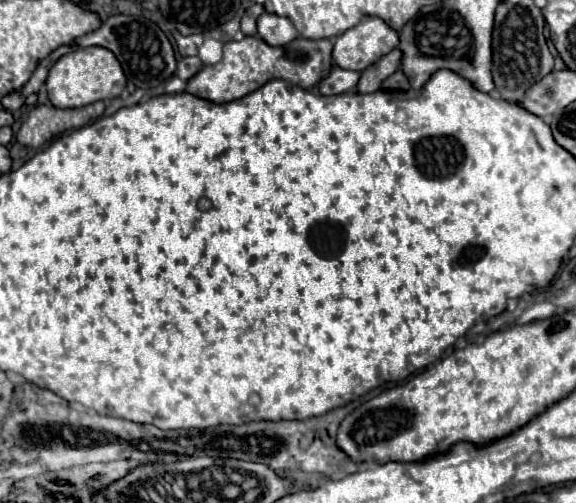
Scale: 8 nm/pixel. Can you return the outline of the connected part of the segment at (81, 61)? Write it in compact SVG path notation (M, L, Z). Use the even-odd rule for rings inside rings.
M84 47L60 57L50 69L46 79L48 99L54 107L60 107L60 109L74 109L74 107L90 105L94 101L114 99L122 93L124 87L126 87L124 71L118 59L114 57L114 53L104 47Z

